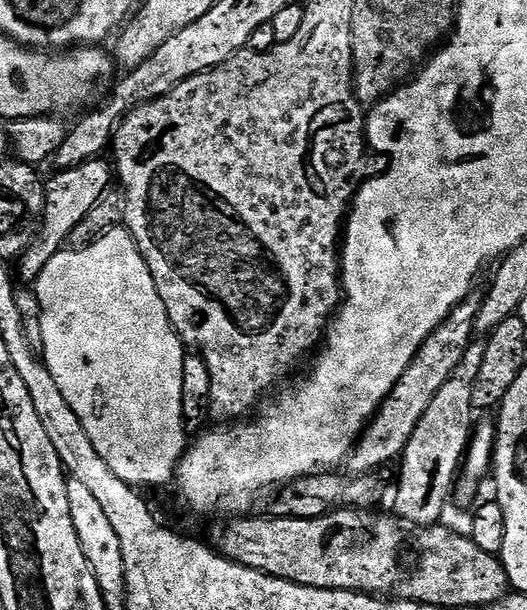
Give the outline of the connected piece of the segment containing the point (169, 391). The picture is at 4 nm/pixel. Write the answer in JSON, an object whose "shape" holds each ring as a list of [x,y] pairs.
{"shape":[[[127,228],[108,230],[99,235],[95,241],[96,243],[85,254],[70,255],[68,262],[53,260],[50,264],[46,264],[46,268],[42,268],[42,272],[35,280],[34,289],[42,308],[42,332],[40,333],[42,357],[50,368],[50,376],[54,376],[62,396],[66,396],[66,404],[70,404],[70,408],[74,408],[74,416],[82,420],[82,428],[86,428],[86,436],[90,436],[98,456],[102,456],[102,460],[110,464],[110,472],[114,472],[114,476],[118,476],[118,480],[122,480],[126,485],[137,488],[164,486],[167,482],[169,485],[175,479],[176,467],[180,465],[180,459],[183,458],[186,449],[186,441],[184,442],[186,423],[182,412],[182,368],[186,347],[170,324],[166,304],[162,304],[162,296],[158,296],[154,276],[150,276],[150,268],[144,257],[140,255],[140,249],[132,239],[131,232]]]}

